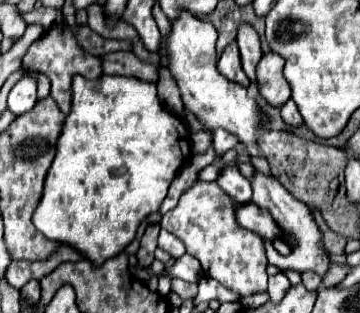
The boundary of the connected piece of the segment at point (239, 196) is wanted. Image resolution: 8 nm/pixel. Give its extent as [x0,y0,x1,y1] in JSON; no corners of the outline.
[217,166,251,206]

